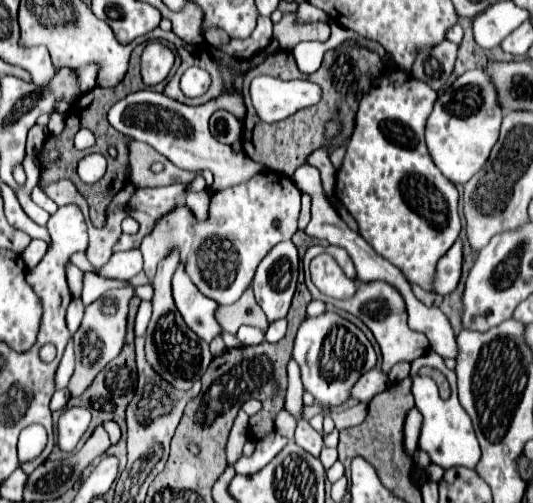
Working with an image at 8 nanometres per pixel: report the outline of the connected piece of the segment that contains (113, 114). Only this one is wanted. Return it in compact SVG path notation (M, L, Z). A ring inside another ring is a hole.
M140 90L132 92L120 102L116 102L108 114L108 122L124 136L130 136L132 140L140 140L156 148L162 156L166 156L172 164L176 164L182 170L210 170L214 174L212 190L224 190L228 186L240 184L246 178L252 178L254 174L266 170L262 164L252 162L243 151L240 154L232 152L230 145L219 142L208 132L208 118L214 110L225 109L237 118L244 118L246 108L240 94L228 90L224 96L202 104L202 106L186 106L180 104L160 92L152 90ZM166 122L166 124L164 124Z

